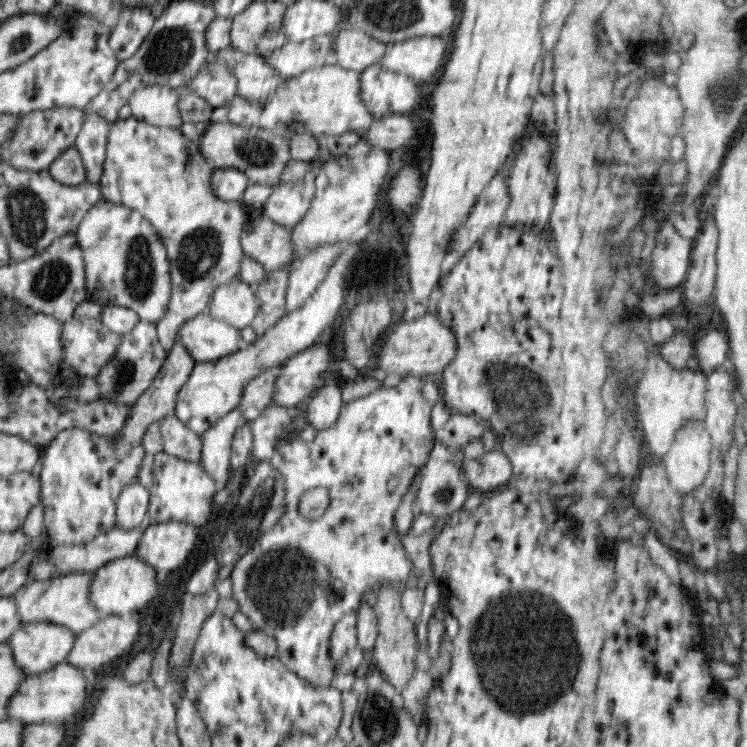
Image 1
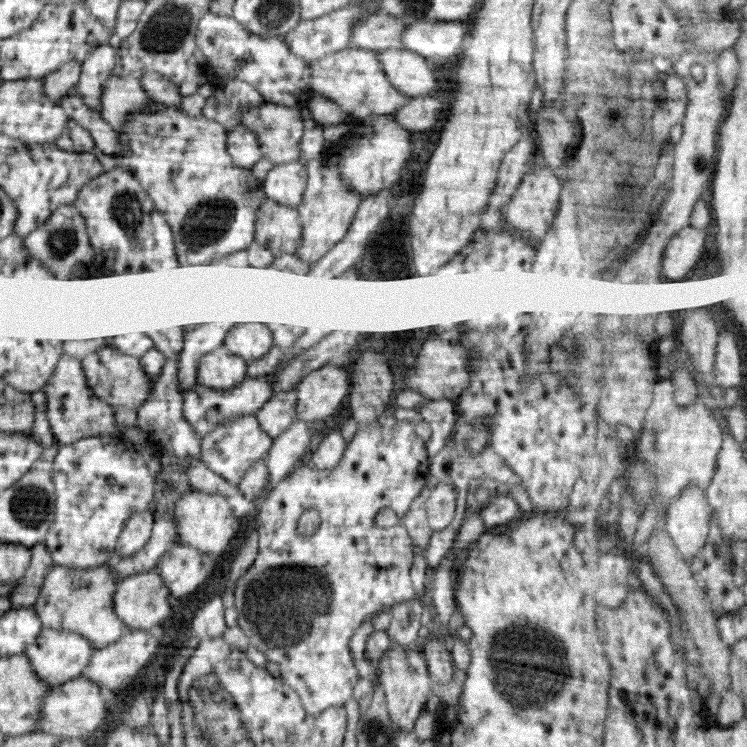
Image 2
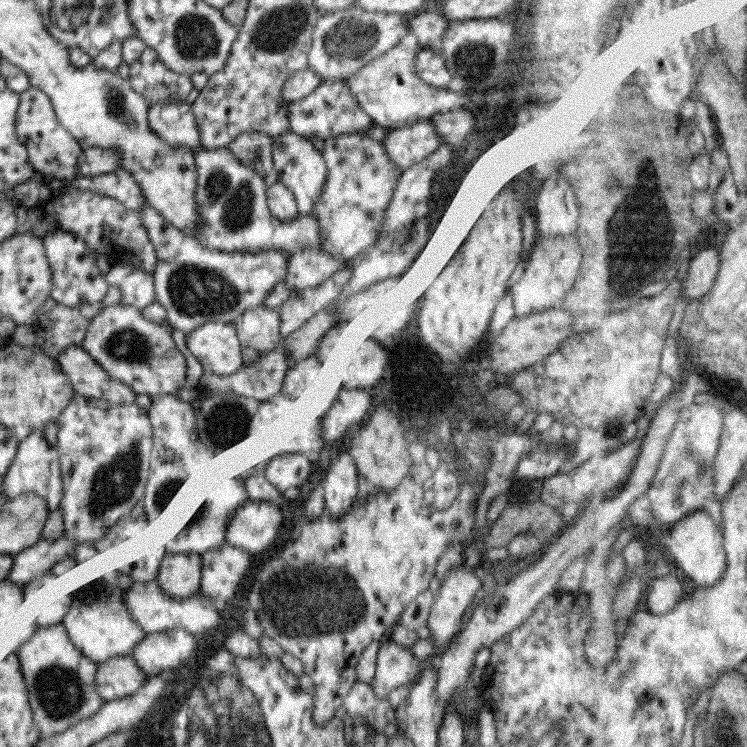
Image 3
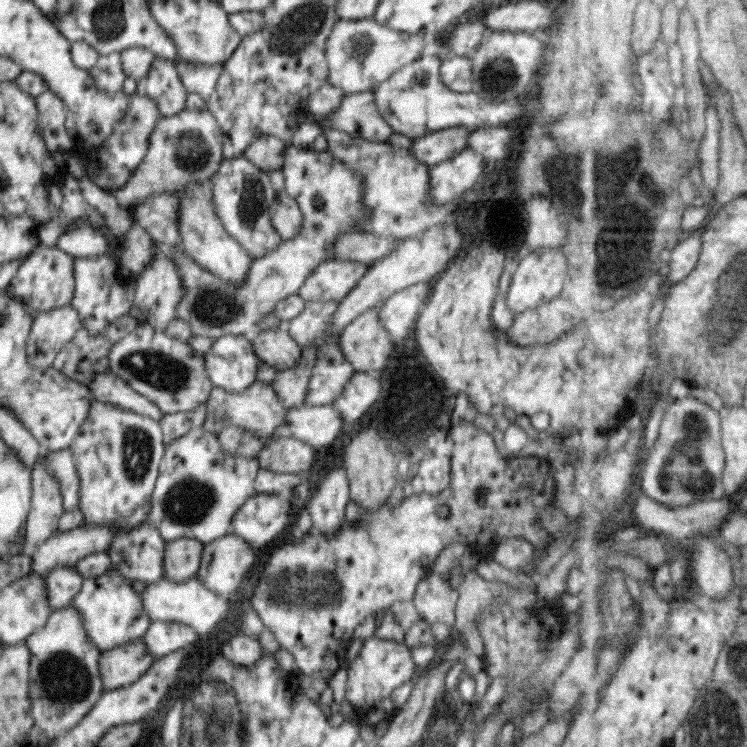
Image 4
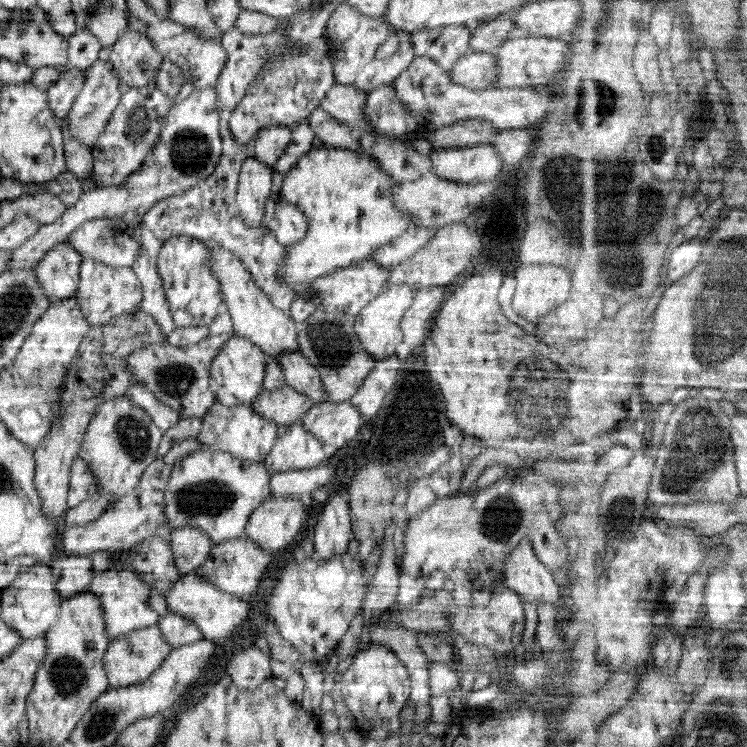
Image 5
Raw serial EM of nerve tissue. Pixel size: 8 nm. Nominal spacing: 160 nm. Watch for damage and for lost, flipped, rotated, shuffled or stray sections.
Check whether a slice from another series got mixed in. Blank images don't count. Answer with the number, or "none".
none

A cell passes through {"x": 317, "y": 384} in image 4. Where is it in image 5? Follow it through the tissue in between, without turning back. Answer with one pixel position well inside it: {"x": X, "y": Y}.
{"x": 328, "y": 339}

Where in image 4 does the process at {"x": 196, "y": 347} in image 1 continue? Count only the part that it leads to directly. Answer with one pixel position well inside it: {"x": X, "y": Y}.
{"x": 231, "y": 364}

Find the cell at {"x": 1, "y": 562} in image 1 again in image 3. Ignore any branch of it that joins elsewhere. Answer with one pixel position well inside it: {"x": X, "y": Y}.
{"x": 20, "y": 525}

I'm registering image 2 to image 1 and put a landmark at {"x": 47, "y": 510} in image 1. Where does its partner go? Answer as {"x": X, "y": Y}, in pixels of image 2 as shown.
{"x": 48, "y": 526}

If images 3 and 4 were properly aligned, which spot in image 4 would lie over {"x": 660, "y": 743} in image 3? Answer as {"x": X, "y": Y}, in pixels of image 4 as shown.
{"x": 649, "y": 731}

